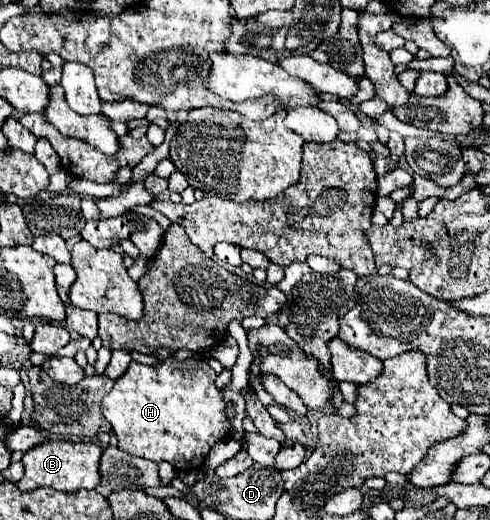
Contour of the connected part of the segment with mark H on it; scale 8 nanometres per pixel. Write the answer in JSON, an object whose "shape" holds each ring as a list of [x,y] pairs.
{"shape":[[[166,359],[162,365],[148,367],[132,361],[128,371],[114,383],[112,391],[102,399],[102,415],[112,425],[112,433],[118,439],[118,447],[134,457],[144,457],[154,463],[168,461],[176,469],[200,469],[208,451],[230,433],[230,421],[224,413],[224,401],[220,389],[214,385],[216,373],[206,361]]]}

